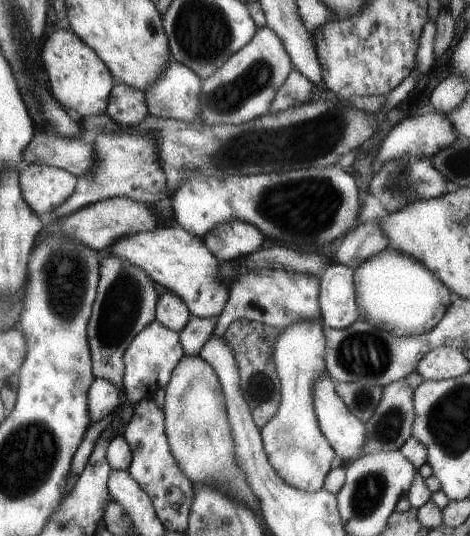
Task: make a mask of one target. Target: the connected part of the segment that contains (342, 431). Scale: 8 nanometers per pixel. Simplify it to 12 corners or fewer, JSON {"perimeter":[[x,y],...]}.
{"perimeter":[[327,371],[311,389],[315,414],[336,458],[364,454],[365,423],[336,393]]}

